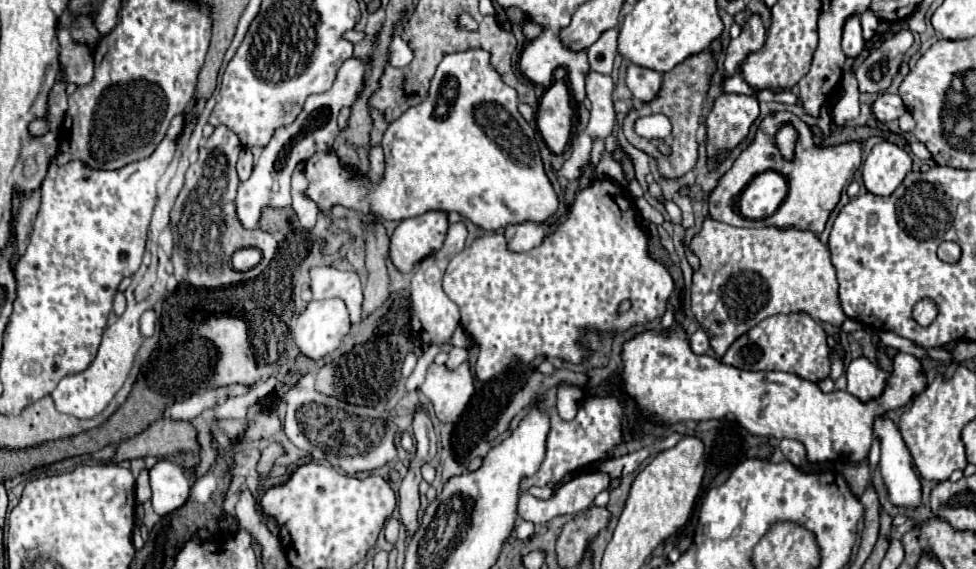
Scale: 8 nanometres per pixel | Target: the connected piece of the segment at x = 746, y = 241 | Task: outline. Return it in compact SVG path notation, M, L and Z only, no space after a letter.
M705 219L701 233L689 245L697 257L701 259L701 271L693 275L691 287L691 311L695 319L701 323L705 333L709 335L713 351L723 357L731 343L747 333L751 327L761 323L763 319L779 313L807 313L813 319L831 323L841 327L847 319L843 307L839 305L839 283L835 277L835 267L829 259L829 249L819 241L819 237L811 231L801 231L795 227L777 229L737 229L727 223Z

